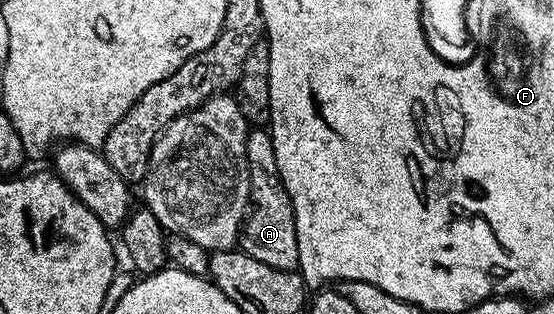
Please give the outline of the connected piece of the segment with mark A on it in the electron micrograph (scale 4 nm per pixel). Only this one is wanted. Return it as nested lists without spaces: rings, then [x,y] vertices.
[[[249,130],[246,141],[246,161],[250,169],[252,188],[248,198],[250,210],[244,216],[244,225],[240,228],[239,250],[262,261],[262,265],[270,265],[274,269],[283,271],[297,270],[300,262],[298,261],[298,233],[294,221],[294,209],[280,180],[271,130]]]

